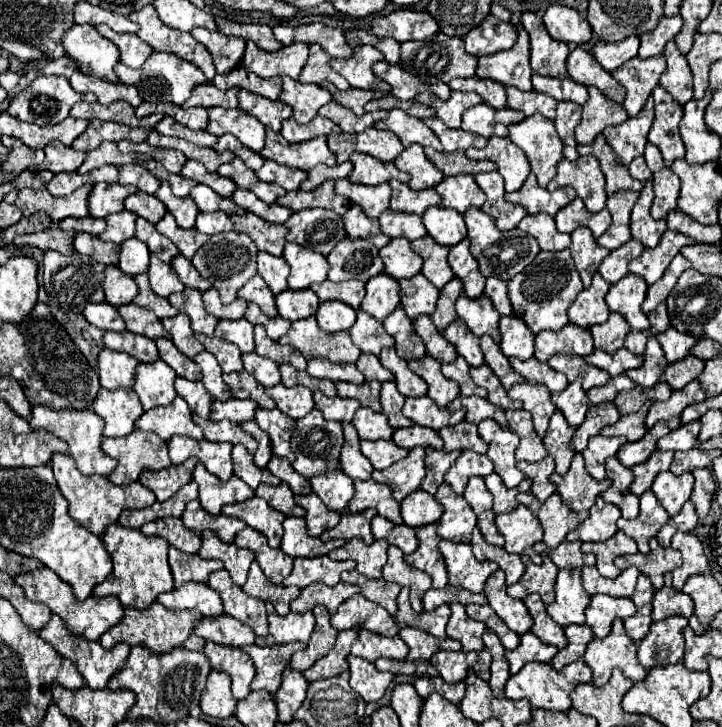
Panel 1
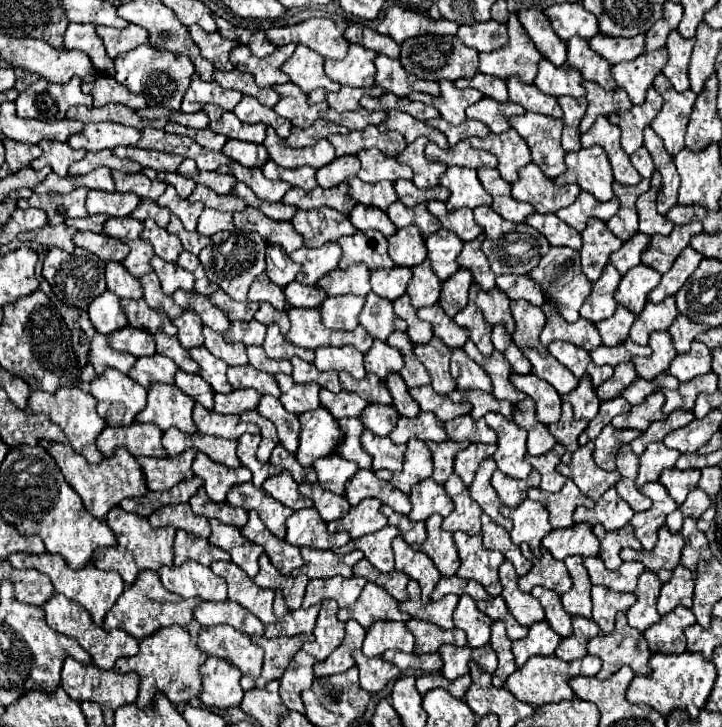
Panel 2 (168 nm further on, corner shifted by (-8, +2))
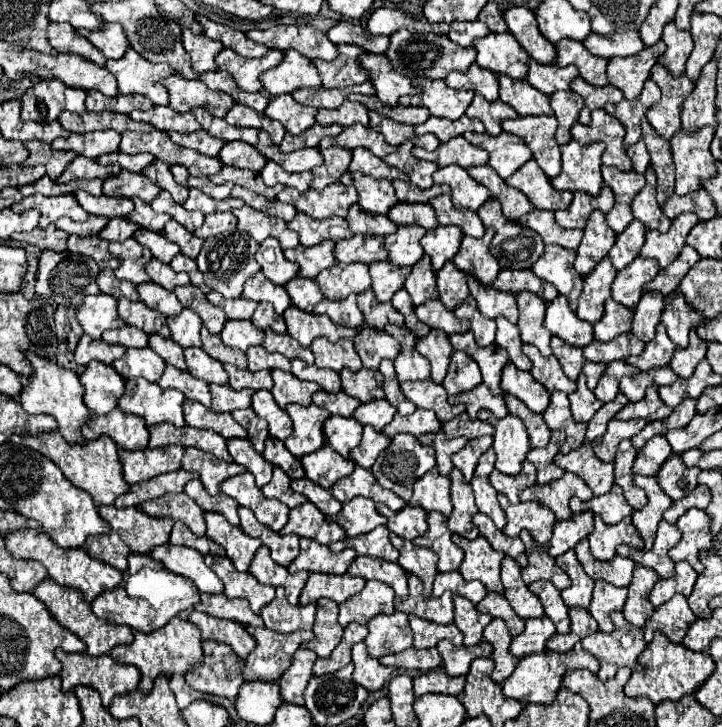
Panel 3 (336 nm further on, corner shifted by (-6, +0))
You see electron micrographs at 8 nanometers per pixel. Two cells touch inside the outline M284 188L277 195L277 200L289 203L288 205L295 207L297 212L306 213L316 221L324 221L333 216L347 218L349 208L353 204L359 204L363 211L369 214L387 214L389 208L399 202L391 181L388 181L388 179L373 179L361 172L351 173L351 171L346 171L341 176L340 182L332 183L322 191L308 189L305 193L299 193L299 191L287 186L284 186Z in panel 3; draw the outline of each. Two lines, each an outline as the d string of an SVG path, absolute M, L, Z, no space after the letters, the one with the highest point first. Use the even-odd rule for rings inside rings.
M346 171L340 183L353 186L358 194L358 204L369 214L387 214L389 208L399 202L394 186L388 179L373 179L361 172Z
M340 182L332 183L322 191L308 189L305 193L287 186L284 188L277 195L277 200L289 203L297 212L306 213L316 221L324 221L333 216L347 218L349 208L358 204L356 189Z

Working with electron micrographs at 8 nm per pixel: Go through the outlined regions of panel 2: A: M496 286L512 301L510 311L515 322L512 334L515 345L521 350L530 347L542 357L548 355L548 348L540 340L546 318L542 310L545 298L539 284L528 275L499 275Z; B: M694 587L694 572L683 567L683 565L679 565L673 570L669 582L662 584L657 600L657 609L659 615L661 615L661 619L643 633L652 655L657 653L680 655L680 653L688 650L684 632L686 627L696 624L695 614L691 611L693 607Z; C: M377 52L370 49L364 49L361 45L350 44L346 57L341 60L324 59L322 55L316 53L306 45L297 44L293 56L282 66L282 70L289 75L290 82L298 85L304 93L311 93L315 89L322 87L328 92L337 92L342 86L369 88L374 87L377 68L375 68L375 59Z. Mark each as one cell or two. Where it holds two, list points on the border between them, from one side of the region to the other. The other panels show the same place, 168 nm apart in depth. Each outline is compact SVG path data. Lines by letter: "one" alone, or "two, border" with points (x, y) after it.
A: two, border (512, 302), (522, 299), (541, 307)
B: two, border (690, 609), (679, 604), (661, 616)
C: two, border (324, 59), (323, 70), (341, 86)

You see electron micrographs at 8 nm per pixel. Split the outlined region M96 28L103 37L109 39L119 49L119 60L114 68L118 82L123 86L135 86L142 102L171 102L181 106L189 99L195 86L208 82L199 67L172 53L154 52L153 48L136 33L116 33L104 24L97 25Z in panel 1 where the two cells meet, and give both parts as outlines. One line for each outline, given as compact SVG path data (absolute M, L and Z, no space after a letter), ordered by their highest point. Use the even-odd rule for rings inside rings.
M100 24L96 26L97 31L106 39L109 39L119 49L119 60L126 67L137 69L142 67L149 55L154 52L153 48L145 43L136 33L116 33Z
M164 52L151 53L142 67L137 69L126 67L123 62L117 62L114 73L117 75L118 82L122 83L123 86L135 86L137 88L142 102L171 102L177 106L183 105L189 99L195 86L208 82L199 67L189 63L186 59L179 58L177 55Z

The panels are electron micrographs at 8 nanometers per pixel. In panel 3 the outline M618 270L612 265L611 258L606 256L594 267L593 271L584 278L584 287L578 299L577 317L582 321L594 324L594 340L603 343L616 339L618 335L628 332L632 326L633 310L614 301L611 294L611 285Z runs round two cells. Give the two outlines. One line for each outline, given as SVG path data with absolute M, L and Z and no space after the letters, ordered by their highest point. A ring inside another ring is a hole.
M606 256L584 278L584 287L578 299L577 317L589 323L598 323L604 313L605 300L612 298L611 285L618 270Z
M613 298L605 300L604 313L598 323L594 323L594 340L603 343L616 339L618 335L631 329L633 310Z

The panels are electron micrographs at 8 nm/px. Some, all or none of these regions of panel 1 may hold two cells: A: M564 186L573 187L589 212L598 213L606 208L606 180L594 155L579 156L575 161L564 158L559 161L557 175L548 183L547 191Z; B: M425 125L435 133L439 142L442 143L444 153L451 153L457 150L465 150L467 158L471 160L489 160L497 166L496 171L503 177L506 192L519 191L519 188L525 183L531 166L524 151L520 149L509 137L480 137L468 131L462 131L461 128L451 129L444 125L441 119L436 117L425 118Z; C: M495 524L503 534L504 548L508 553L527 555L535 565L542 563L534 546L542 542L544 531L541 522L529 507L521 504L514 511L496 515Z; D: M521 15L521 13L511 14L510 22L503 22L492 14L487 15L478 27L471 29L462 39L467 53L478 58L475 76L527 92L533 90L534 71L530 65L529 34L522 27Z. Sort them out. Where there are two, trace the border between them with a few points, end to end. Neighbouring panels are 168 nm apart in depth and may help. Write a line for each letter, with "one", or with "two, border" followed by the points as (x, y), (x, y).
A: one
B: two, border (488, 138), (483, 146), (472, 146), (465, 150)
C: one
D: two, border (510, 22), (517, 32), (514, 44), (509, 48), (483, 54), (478, 58)

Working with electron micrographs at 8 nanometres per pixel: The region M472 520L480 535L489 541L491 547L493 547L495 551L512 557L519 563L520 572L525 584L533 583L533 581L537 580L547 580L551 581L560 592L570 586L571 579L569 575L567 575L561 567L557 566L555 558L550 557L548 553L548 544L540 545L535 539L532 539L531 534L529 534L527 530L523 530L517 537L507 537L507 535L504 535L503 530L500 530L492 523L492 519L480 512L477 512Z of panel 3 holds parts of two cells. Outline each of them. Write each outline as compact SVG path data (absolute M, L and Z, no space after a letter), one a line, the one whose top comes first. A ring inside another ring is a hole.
M477 512L472 520L480 535L489 541L495 551L515 559L519 563L520 568L526 567L528 562L526 548L519 536L507 537L507 535L504 535L503 530L497 528L492 523L492 519L483 513Z
M523 530L519 537L523 540L528 559L526 567L520 568L525 584L537 580L547 580L551 581L560 592L570 586L571 579L569 575L557 566L555 558L550 557L548 544L540 545L535 539L532 539L527 530Z

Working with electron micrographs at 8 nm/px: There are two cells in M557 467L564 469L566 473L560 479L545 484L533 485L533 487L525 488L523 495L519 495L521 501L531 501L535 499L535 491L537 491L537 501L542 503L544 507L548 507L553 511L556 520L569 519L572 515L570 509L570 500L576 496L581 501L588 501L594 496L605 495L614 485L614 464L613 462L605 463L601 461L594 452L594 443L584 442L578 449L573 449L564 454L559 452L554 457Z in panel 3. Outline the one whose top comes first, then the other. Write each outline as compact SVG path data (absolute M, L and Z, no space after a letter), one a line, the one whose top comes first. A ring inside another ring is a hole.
M584 442L578 449L554 457L557 467L579 475L594 496L605 495L614 485L614 464L601 461L594 452L594 443Z
M566 472L560 479L545 484L533 485L525 488L523 495L519 495L521 501L531 501L535 499L537 491L537 501L544 507L553 511L556 520L569 519L572 515L570 509L570 500L576 496L581 501L588 501L594 497L591 488L586 485L585 481L575 473Z

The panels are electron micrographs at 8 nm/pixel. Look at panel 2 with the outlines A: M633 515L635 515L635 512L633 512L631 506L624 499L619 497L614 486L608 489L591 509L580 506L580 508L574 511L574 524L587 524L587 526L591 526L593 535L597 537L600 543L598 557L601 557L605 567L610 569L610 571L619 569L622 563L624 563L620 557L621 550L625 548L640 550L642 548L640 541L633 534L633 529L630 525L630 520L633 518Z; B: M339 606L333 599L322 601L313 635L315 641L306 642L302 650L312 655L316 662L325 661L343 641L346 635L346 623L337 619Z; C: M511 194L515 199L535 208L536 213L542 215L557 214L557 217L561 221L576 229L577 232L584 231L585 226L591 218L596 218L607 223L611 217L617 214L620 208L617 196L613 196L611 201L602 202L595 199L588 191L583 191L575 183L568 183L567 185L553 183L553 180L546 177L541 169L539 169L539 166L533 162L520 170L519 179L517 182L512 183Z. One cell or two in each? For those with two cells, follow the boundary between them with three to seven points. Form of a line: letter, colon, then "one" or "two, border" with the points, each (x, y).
A: two, border (629, 524), (624, 524), (614, 530), (607, 530), (598, 524), (591, 527)
B: one
C: two, border (581, 189), (573, 202), (563, 206), (555, 213)

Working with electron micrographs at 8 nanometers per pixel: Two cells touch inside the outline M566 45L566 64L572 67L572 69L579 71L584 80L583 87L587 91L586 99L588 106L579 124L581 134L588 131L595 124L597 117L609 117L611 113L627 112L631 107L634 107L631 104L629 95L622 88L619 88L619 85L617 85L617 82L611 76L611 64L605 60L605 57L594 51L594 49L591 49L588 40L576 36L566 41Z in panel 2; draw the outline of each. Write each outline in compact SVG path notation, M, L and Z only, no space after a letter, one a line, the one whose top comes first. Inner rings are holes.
M576 36L566 41L566 45L566 64L572 69L577 69L584 81L594 81L606 91L615 91L619 88L611 76L611 64L591 49L588 40Z
M584 81L583 87L587 91L588 106L579 124L581 134L595 124L597 117L609 117L611 113L627 112L631 107L634 107L629 95L622 88L606 91L594 81Z

